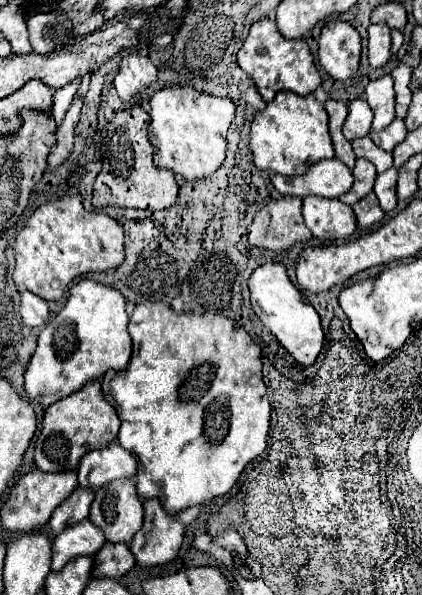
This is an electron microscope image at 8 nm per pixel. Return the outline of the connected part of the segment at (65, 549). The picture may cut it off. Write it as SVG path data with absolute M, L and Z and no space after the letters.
M81 520L53 540L53 564L51 570L61 570L69 560L77 556L93 556L105 544L105 534L91 520Z

